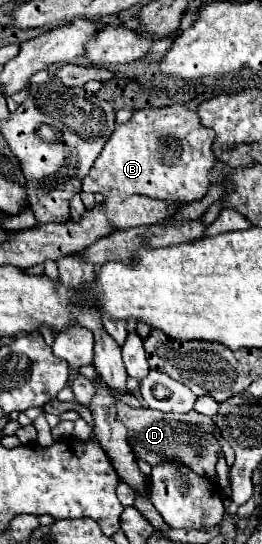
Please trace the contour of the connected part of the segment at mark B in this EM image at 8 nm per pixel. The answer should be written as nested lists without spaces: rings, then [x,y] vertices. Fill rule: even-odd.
[[[182,104],[164,108],[140,108],[132,120],[118,124],[102,154],[96,158],[90,174],[82,180],[82,192],[124,196],[140,194],[176,204],[202,200],[210,186],[210,170],[214,166],[212,152],[214,132],[200,124],[198,114]]]

